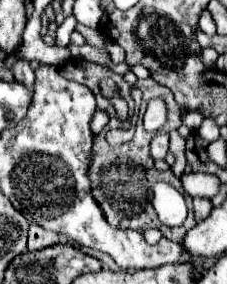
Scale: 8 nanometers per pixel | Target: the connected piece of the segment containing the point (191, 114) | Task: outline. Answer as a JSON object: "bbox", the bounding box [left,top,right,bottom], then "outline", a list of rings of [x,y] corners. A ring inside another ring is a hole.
{"bbox":[182,111,204,131],"outline":[[[188,111],[188,113],[184,115],[182,123],[188,125],[190,131],[198,131],[198,127],[200,127],[200,123],[202,123],[203,119],[204,117],[199,111]]]}

